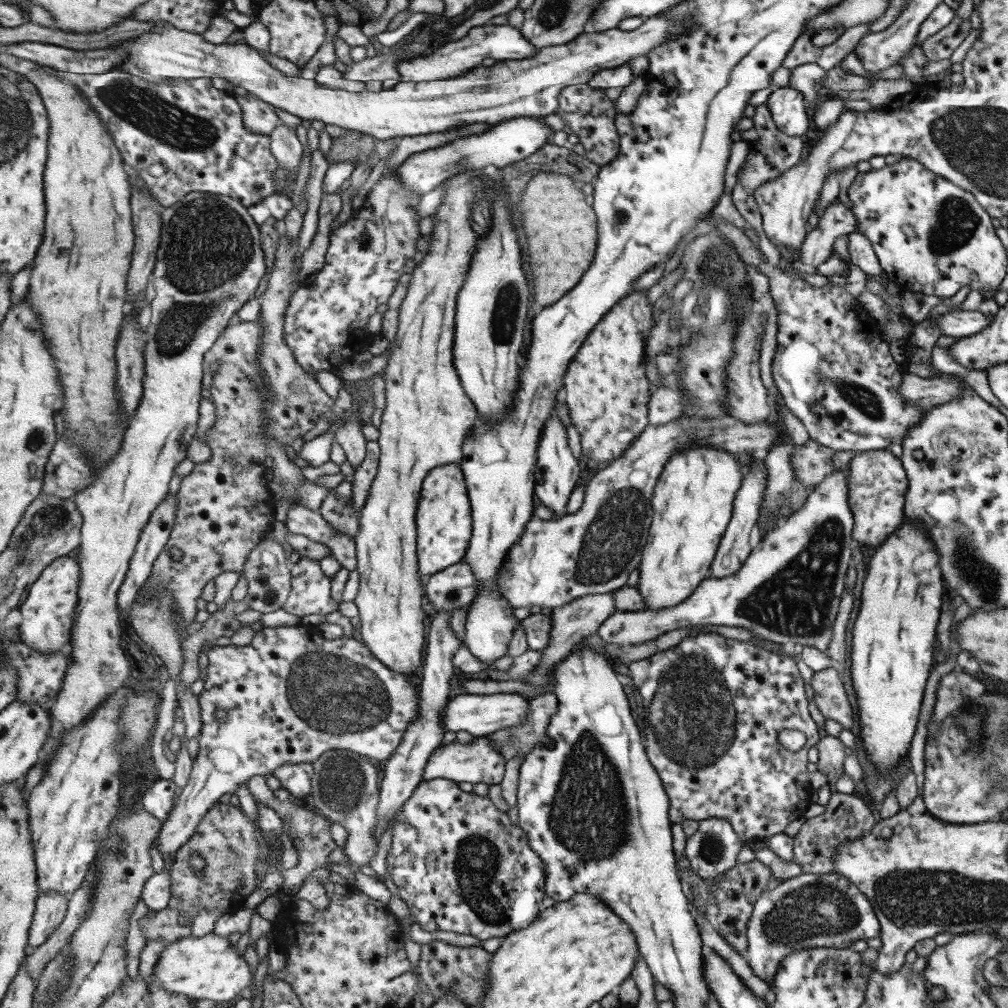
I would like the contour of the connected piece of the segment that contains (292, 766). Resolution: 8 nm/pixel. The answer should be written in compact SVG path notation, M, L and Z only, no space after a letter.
M288 762L281 765L273 773L280 781L282 786L292 793L295 797L311 796L312 780L314 773L314 763Z

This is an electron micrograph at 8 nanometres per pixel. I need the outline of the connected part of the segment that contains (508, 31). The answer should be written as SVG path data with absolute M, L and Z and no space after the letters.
M483 24L475 26L467 33L446 45L438 48L430 55L420 55L419 57L401 60L394 72L400 81L405 82L425 82L433 80L445 80L463 75L469 69L478 67L485 58L495 62L505 60L523 60L533 58L539 54L539 49L531 45L522 35L521 29L510 25Z

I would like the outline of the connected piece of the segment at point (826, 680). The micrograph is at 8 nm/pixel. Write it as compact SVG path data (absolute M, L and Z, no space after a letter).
M833 668L815 672L810 681L812 701L824 719L835 720L848 729L853 724L853 710L847 700L845 688Z

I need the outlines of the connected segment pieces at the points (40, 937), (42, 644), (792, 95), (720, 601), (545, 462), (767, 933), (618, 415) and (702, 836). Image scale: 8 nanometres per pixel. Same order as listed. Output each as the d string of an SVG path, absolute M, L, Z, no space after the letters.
M43 892L36 903L36 914L30 930L30 948L36 948L49 941L57 932L68 914L68 904L71 895L61 895L61 892Z
M62 556L52 562L29 586L28 595L19 608L22 621L17 627L20 638L41 652L59 652L69 647L72 626L80 602L81 565L77 558Z
M789 86L773 88L764 104L785 136L801 136L809 128L802 93Z
M831 471L821 482L808 492L804 502L779 524L763 536L751 549L741 568L723 578L705 578L681 604L660 610L615 611L596 630L597 636L609 644L639 644L654 640L664 632L675 628L713 624L719 626L741 626L780 645L790 648L794 644L812 646L821 652L827 648L832 632L831 625L836 617L840 596L843 594L845 572L852 557L854 545L851 532L853 517L849 508L846 471Z
M556 410L551 413L551 419L545 423L539 447L539 463L536 469L536 494L541 503L548 506L557 520L564 518L566 507L570 502L572 492L581 484L581 465L577 456L573 456L573 448L569 448L569 428L561 424Z
M801 873L781 884L769 884L753 904L746 924L745 959L753 974L768 985L780 960L790 952L811 948L851 948L857 940L878 937L879 923L867 898L835 873Z
M646 290L631 291L619 299L592 328L565 375L565 405L579 435L581 453L597 464L619 459L647 426L651 391L644 373L644 346L654 321L651 308Z
M706 818L698 821L698 827L693 834L685 839L684 856L689 866L700 879L709 882L717 874L721 874L737 862L735 856L744 844L733 832L731 825L723 818Z

